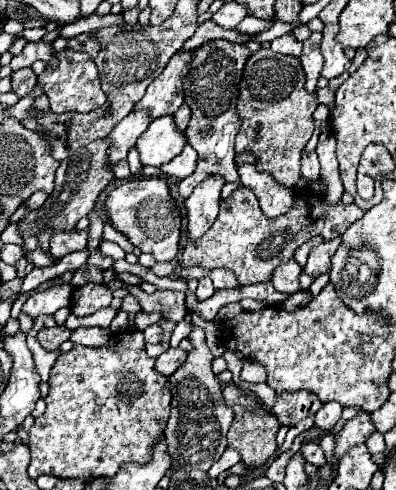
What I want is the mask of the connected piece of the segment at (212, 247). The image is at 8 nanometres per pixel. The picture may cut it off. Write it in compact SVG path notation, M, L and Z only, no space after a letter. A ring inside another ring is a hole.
M239 186L227 200L221 200L221 210L213 226L199 238L195 244L187 244L183 250L183 266L201 266L207 270L215 268L227 268L235 272L241 286L247 284L259 284L271 280L273 270L291 260L295 250L305 244L307 240L321 236L323 240L331 240L341 236L355 220L363 216L363 210L355 204L343 206L341 202L331 206L321 198L321 194L309 192L305 188L303 192L295 192L293 208L287 214L281 214L277 218L267 218L257 202L257 196L245 188Z

